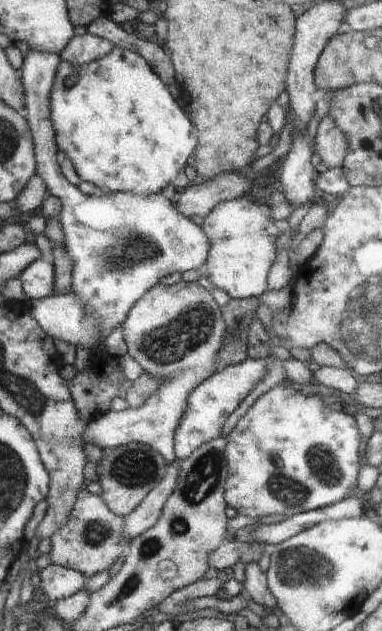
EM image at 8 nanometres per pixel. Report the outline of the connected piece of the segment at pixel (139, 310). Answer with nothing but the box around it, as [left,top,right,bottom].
[85,280,227,464]

